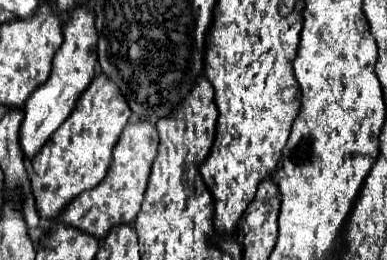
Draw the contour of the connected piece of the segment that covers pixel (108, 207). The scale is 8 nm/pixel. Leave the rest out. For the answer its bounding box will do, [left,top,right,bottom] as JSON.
[54,119,158,239]

